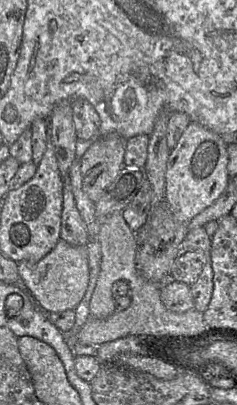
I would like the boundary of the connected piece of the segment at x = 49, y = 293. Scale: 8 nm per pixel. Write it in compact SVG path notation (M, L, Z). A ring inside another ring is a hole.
M60 239L56 246L38 262L19 262L18 274L28 293L44 312L75 310L82 300L89 282L86 245L72 246Z

